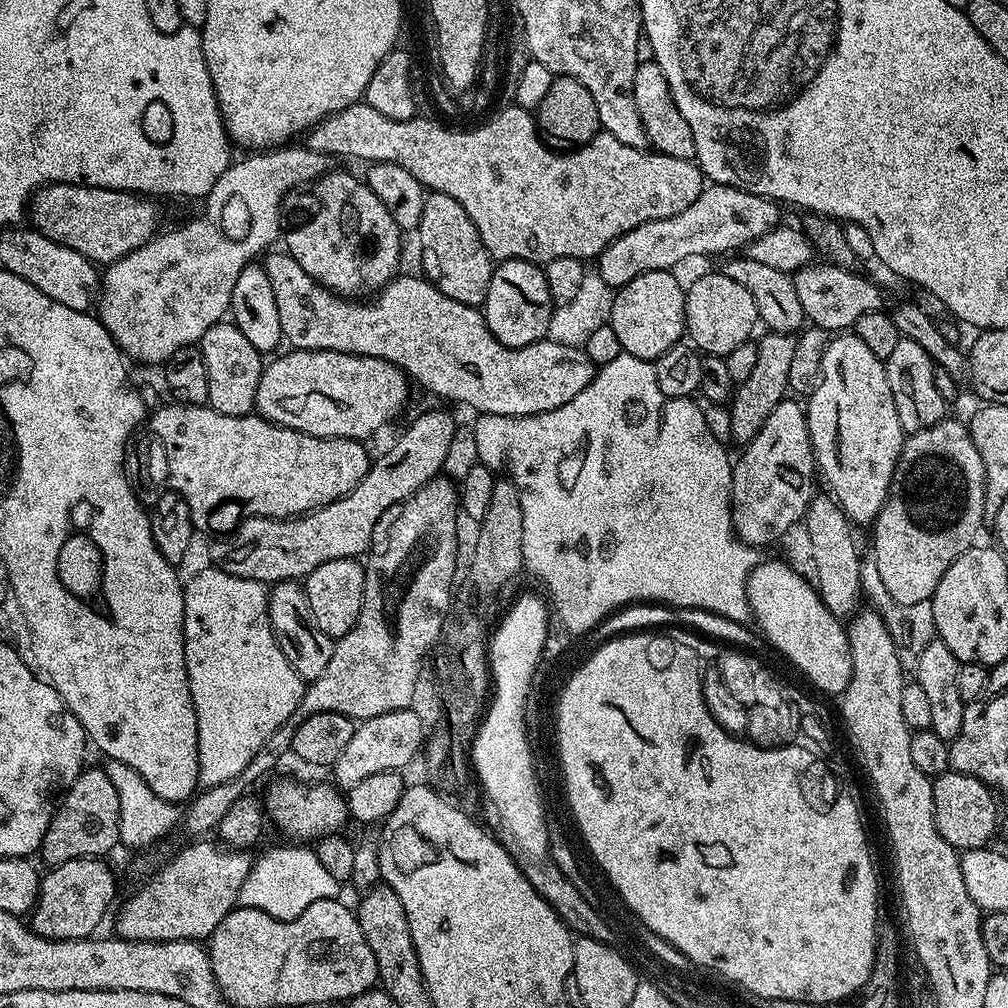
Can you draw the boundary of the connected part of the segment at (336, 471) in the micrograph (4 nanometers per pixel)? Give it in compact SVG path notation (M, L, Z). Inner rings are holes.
M164 402L155 409L155 430L161 435L161 450L166 454L166 468L172 482L177 483L176 491L186 498L188 504L194 504L194 508L200 508L192 515L192 520L204 520L204 508L210 504L220 504L220 498L234 498L240 500L240 504L248 504L249 516L269 517L295 517L320 508L324 504L334 502L340 496L354 490L356 483L366 474L370 455L363 448L365 446L359 439L348 440L346 437L314 437L310 434L300 433L296 429L284 428L280 424L272 423L259 414L246 416L231 416L230 414L218 414L213 408L202 404L182 404L179 402Z

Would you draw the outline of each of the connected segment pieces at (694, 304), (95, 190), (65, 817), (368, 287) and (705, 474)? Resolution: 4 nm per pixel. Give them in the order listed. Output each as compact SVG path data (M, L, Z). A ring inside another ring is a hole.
M716 270L709 276L700 276L692 285L687 285L684 297L684 326L689 341L701 353L710 356L728 356L734 346L742 346L753 339L752 331L758 328L758 317L754 298L750 298L750 290L742 286L742 282L734 282L734 278L724 275L723 271Z
M45 184L34 193L30 224L46 238L78 250L93 264L107 266L157 235L160 212L152 200L144 194L115 192L91 184Z
M85 767L80 777L66 789L62 799L55 805L52 821L40 843L38 856L41 856L48 866L78 858L107 857L107 852L120 844L119 817L118 794L103 767Z
M329 170L325 172L323 176L319 176L319 178L311 185L311 188L312 192L308 192L304 196L305 220L302 221L297 228L290 229L285 236L283 233L282 240L285 240L285 242L288 243L288 248L286 248L287 255L292 256L294 262L298 262L298 266L302 266L302 270L306 270L306 274L310 274L310 278L314 278L318 283L324 284L327 288L331 288L333 292L343 294L345 297L360 298L365 294L372 294L383 288L389 280L397 275L398 269L396 269L396 267L400 264L400 239L402 239L402 233L398 225L394 222L394 218L390 218L390 210L386 210L386 206L382 206L382 202L378 202L374 190L370 190L367 183L365 183L361 177L359 180L358 177L351 176L348 172L335 172L335 170Z
M621 351L614 362L599 365L596 377L588 383L566 406L558 410L539 412L533 416L486 415L481 413L474 424L472 440L478 454L479 463L498 470L505 461L508 464L510 478L520 491L522 506L522 554L525 569L538 576L547 591L547 599L556 599L565 624L576 634L588 632L597 627L605 617L633 602L648 602L648 592L656 594L656 602L678 608L704 608L716 612L736 623L743 624L751 617L752 607L748 605L748 576L758 563L757 549L739 539L732 527L732 470L733 461L728 461L728 452L720 445L718 437L712 433L704 412L695 404L695 399L686 396L667 396L662 394L656 377L656 365L653 361L634 358L628 352ZM662 570L662 588L656 586L658 572Z

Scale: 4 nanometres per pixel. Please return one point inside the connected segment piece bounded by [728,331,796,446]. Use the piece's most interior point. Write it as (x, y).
(751, 402)

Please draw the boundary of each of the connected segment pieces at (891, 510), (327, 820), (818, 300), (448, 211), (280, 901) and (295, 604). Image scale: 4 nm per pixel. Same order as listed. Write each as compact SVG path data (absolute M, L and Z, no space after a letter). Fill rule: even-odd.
M945 418L939 420L934 426L924 428L920 432L911 433L904 441L904 449L900 455L898 466L894 470L894 478L892 485L888 491L886 502L882 506L882 510L878 513L874 521L872 532L872 556L871 559L876 565L878 575L882 577L882 586L886 586L886 590L890 590L890 594L894 598L894 602L899 604L913 605L914 602L922 602L923 600L931 600L934 590L938 590L938 582L942 582L942 574L946 574L946 570L950 570L950 566L954 561L967 550L977 543L976 535L980 532L980 523L986 520L984 511L984 482L986 473L984 471L984 459L982 454L978 452L978 446L974 446L972 436L968 432L967 423L959 424L956 420Z
M276 780L262 796L262 808L270 824L273 824L292 842L316 842L325 834L341 831L340 823L346 820L339 787L328 784L299 784L296 780Z
M813 262L795 272L792 281L798 290L798 302L802 302L805 317L815 327L824 328L829 334L840 334L855 326L862 314L881 311L879 286L857 272L831 262Z
M429 191L422 206L419 236L420 256L424 259L423 275L432 281L439 292L446 294L446 298L473 306L483 305L494 260L464 207L450 198L450 194Z
M288 847L292 848L272 848L255 857L250 874L240 886L239 907L262 910L279 920L293 920L306 910L306 906L341 895L341 881L318 862L311 847Z
M284 580L271 585L268 594L268 621L282 654L286 654L290 666L294 666L301 680L311 682L319 678L330 661L334 640L318 630L318 622L314 622L314 614L310 614L310 602L296 580Z

